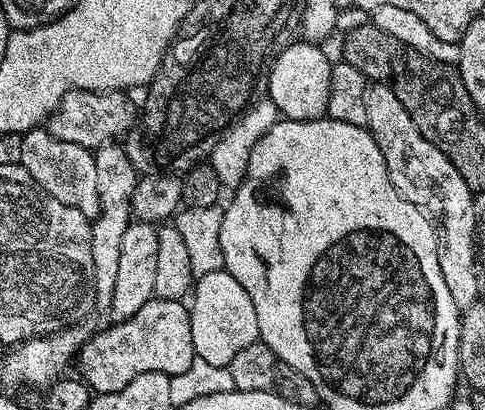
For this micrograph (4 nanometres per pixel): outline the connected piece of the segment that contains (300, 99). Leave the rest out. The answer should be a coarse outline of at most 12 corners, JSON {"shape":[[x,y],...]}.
{"shape":[[295,39],[275,57],[268,99],[288,121],[327,116],[331,58]]}

